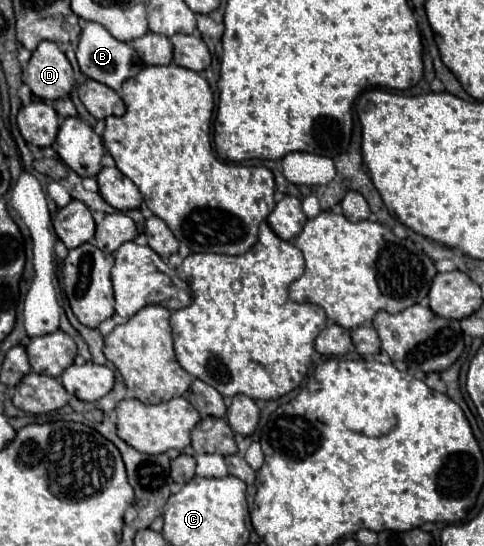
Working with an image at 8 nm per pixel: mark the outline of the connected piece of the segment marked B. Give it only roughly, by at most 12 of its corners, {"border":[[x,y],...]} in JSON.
{"border":[[99,23],[81,31],[83,75],[121,89],[143,69],[129,43]]}

